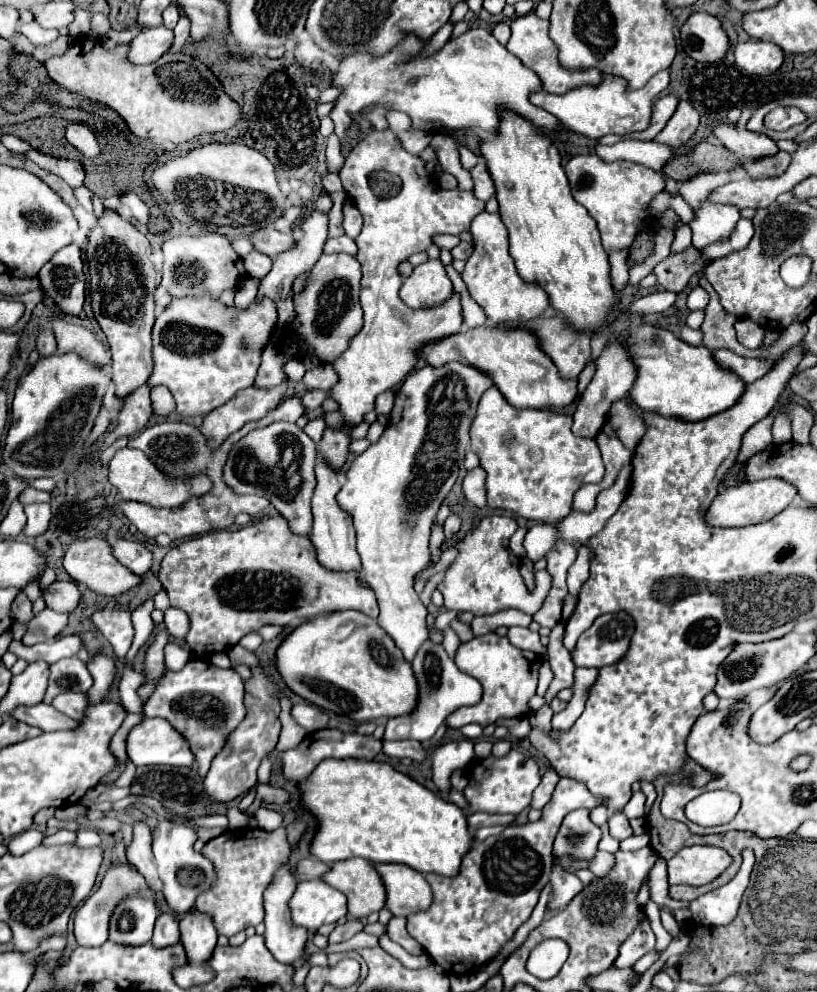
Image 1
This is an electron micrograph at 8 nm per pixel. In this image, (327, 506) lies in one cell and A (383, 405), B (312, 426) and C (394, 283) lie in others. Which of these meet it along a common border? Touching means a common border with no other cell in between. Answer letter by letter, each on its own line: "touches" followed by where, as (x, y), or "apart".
A: apart
B: apart
C: touches (327, 464)

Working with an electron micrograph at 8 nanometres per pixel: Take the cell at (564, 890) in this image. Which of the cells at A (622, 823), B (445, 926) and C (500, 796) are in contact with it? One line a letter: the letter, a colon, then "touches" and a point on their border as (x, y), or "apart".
A: apart
B: touches (550, 868)
C: apart

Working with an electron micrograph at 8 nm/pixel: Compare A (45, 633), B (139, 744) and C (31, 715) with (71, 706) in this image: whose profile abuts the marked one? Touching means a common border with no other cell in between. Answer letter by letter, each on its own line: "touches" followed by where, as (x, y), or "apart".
A: apart
B: apart
C: touches (63, 713)

